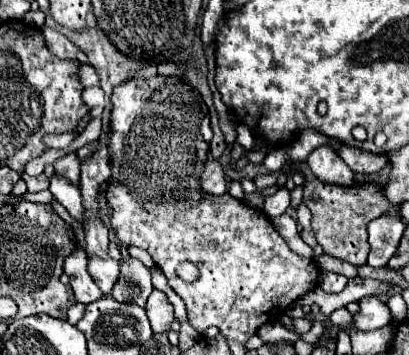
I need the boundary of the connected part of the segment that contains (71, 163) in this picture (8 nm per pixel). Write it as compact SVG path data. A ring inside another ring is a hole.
M75 152L59 158L59 160L53 164L53 168L55 168L55 174L57 174L57 176L63 176L63 174L65 174L65 176L71 176L71 178L67 178L67 180L77 186L79 178L75 178L75 176L79 176L79 160L77 160L77 154L75 154Z

